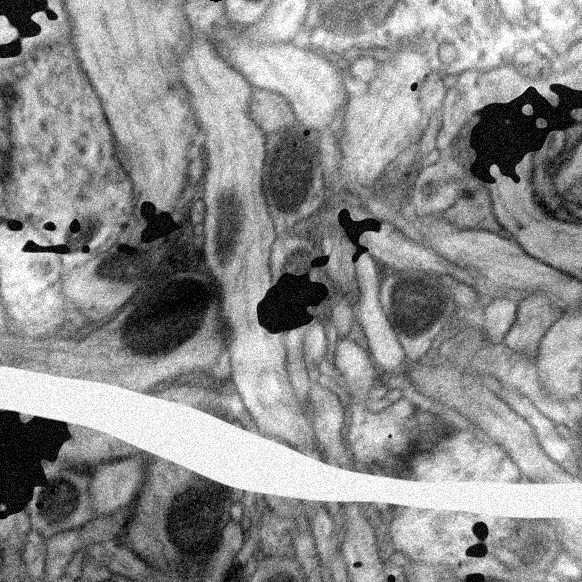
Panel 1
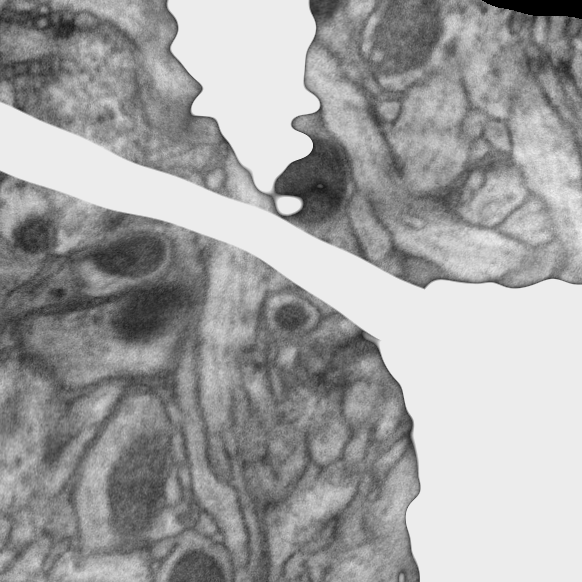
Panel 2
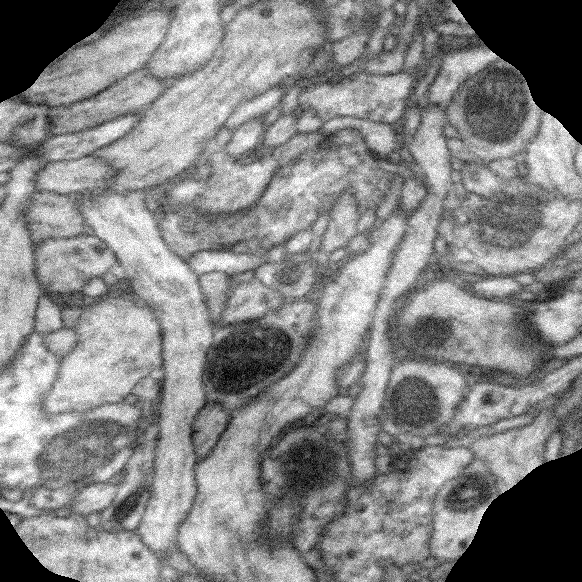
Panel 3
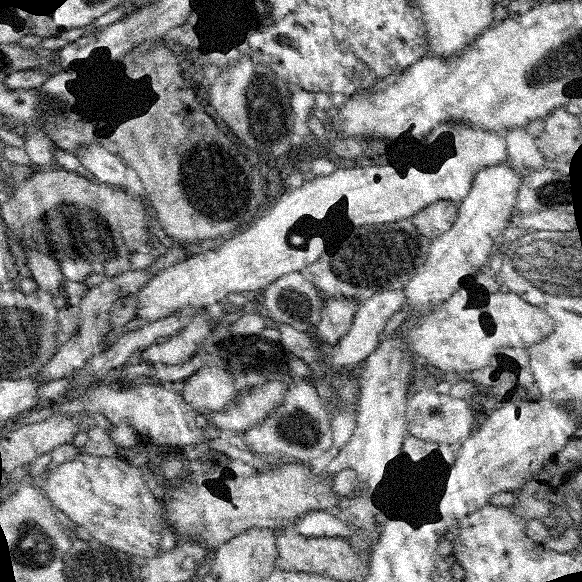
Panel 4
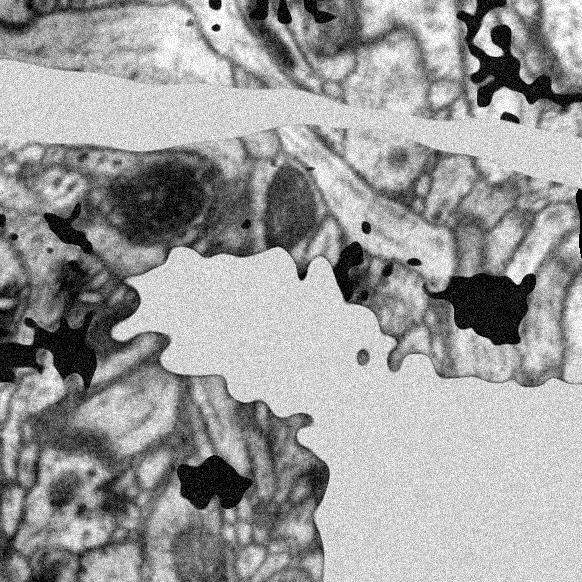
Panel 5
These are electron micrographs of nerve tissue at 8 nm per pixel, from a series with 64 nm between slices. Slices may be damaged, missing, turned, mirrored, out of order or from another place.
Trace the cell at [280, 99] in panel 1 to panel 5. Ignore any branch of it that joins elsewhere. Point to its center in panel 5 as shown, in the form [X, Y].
[262, 142]

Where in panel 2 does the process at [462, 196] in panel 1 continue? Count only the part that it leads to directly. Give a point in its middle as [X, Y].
[530, 224]

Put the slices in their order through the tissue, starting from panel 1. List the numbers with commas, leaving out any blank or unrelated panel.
1, 4, 2, 3, 5

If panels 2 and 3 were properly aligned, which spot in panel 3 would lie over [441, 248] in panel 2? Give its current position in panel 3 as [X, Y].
[151, 251]

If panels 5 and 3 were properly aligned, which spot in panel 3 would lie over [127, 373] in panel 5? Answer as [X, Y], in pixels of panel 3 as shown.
[431, 355]

